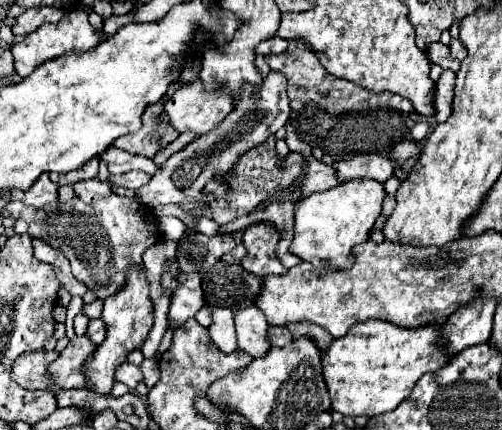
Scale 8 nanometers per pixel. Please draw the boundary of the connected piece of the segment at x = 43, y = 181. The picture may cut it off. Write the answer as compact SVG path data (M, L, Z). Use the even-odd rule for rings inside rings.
M43 173L43 175L33 183L33 189L21 191L21 197L19 197L19 199L21 199L25 205L43 207L43 205L47 205L47 203L51 203L51 201L57 199L57 189L59 189L59 185L53 183L47 173Z

